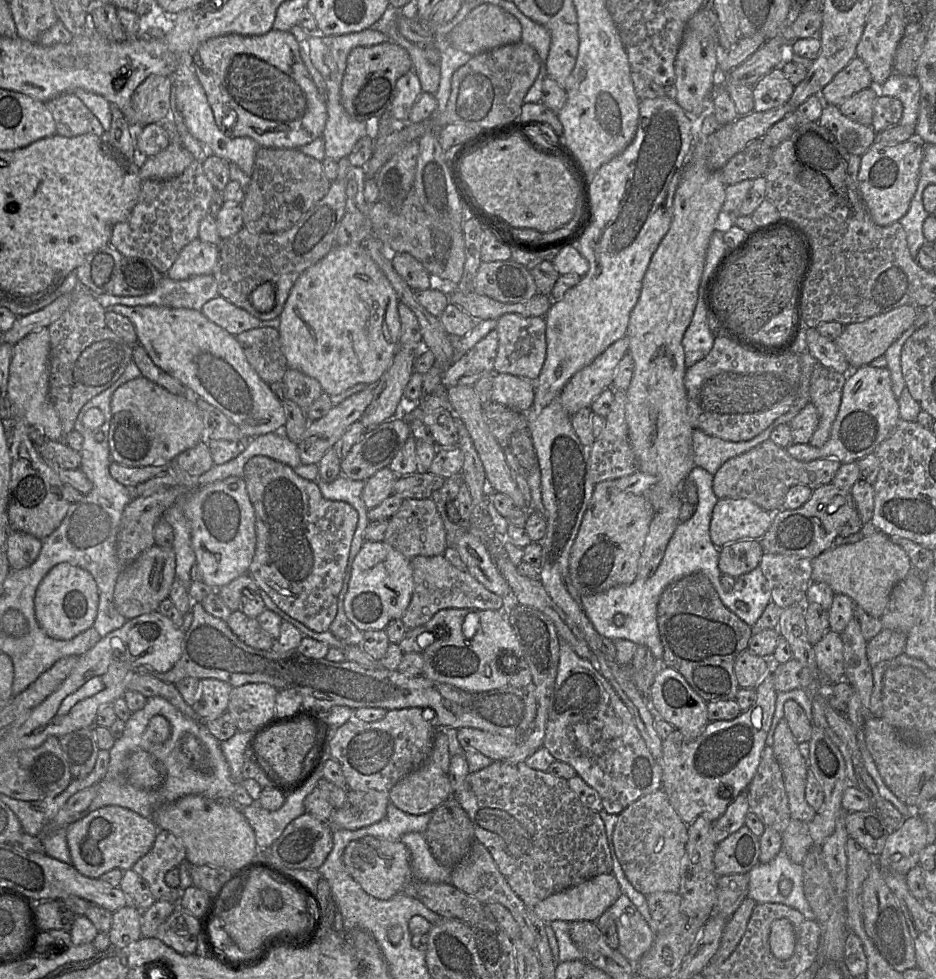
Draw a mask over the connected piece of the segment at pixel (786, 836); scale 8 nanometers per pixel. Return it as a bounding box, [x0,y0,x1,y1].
[782,818,814,864]

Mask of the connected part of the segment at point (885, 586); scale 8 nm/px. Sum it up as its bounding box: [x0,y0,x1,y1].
[811,531,912,618]

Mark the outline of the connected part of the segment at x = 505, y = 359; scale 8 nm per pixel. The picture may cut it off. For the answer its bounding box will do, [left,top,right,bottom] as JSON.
[494,313,547,381]

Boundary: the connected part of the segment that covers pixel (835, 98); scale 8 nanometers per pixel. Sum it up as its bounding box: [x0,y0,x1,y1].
[820,57,872,106]

